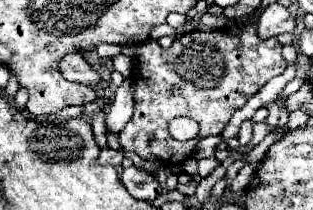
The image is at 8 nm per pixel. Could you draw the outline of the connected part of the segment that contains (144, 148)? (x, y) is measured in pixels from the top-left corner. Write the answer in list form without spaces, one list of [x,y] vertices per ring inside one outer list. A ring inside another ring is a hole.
[[[249,24],[239,36],[231,36],[225,30],[197,30],[183,34],[167,50],[163,50],[155,40],[147,40],[137,48],[137,62],[135,114],[119,132],[119,144],[123,150],[135,152],[141,158],[155,154],[167,164],[179,164],[179,160],[191,156],[201,138],[221,134],[233,112],[245,106],[247,100],[273,76],[283,74],[287,66],[285,58],[281,56],[279,40],[257,38],[255,24]],[[193,78],[221,78],[221,82],[217,86],[201,86]],[[177,116],[197,120],[201,128],[199,136],[189,142],[171,138],[167,124]]]

